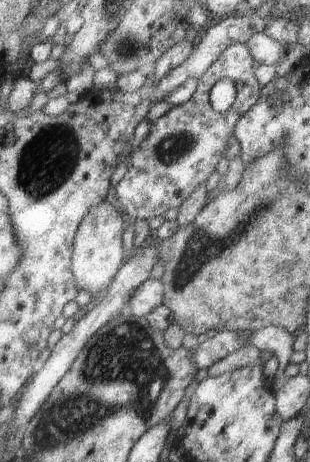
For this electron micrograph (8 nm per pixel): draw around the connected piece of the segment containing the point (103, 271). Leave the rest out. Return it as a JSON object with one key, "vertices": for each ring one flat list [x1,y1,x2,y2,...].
{"vertices":[[106,200,92,207,79,226,74,241,72,267,78,288,88,291,91,297,100,291,109,289,122,268,121,263,125,261,123,231,125,231,125,221,121,213]]}

